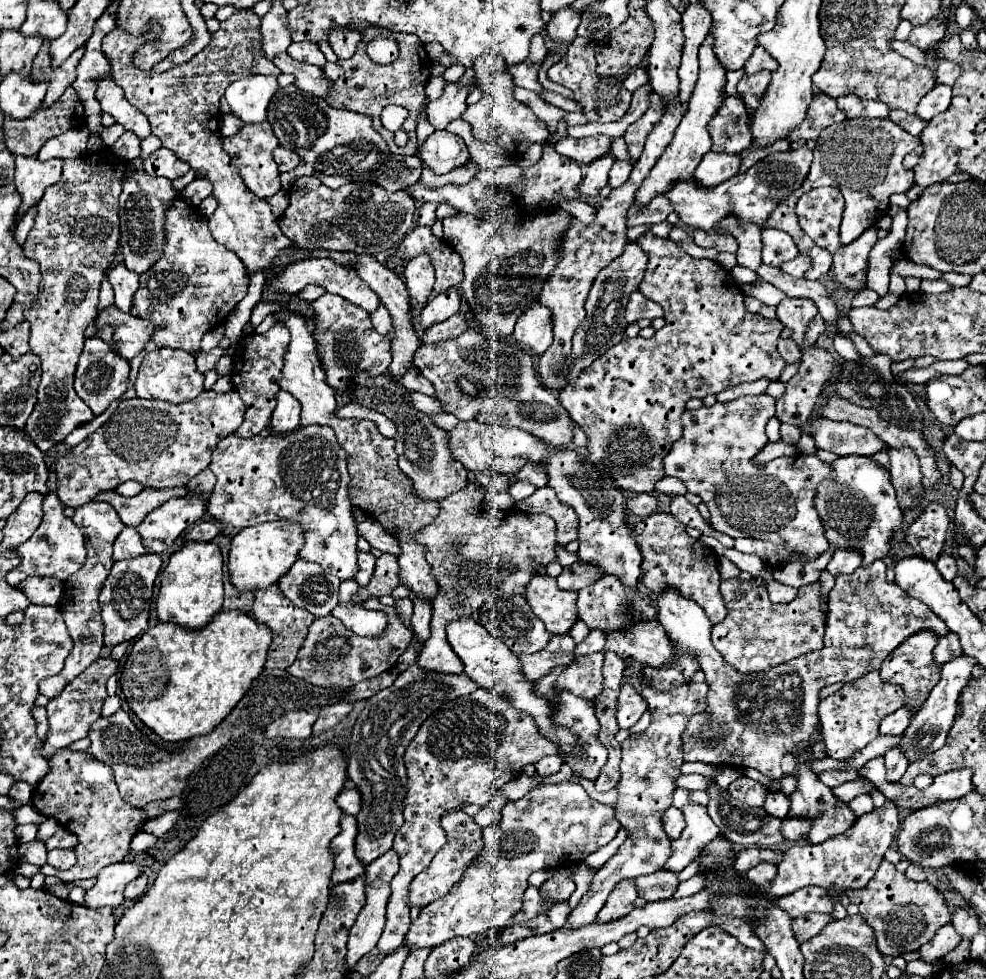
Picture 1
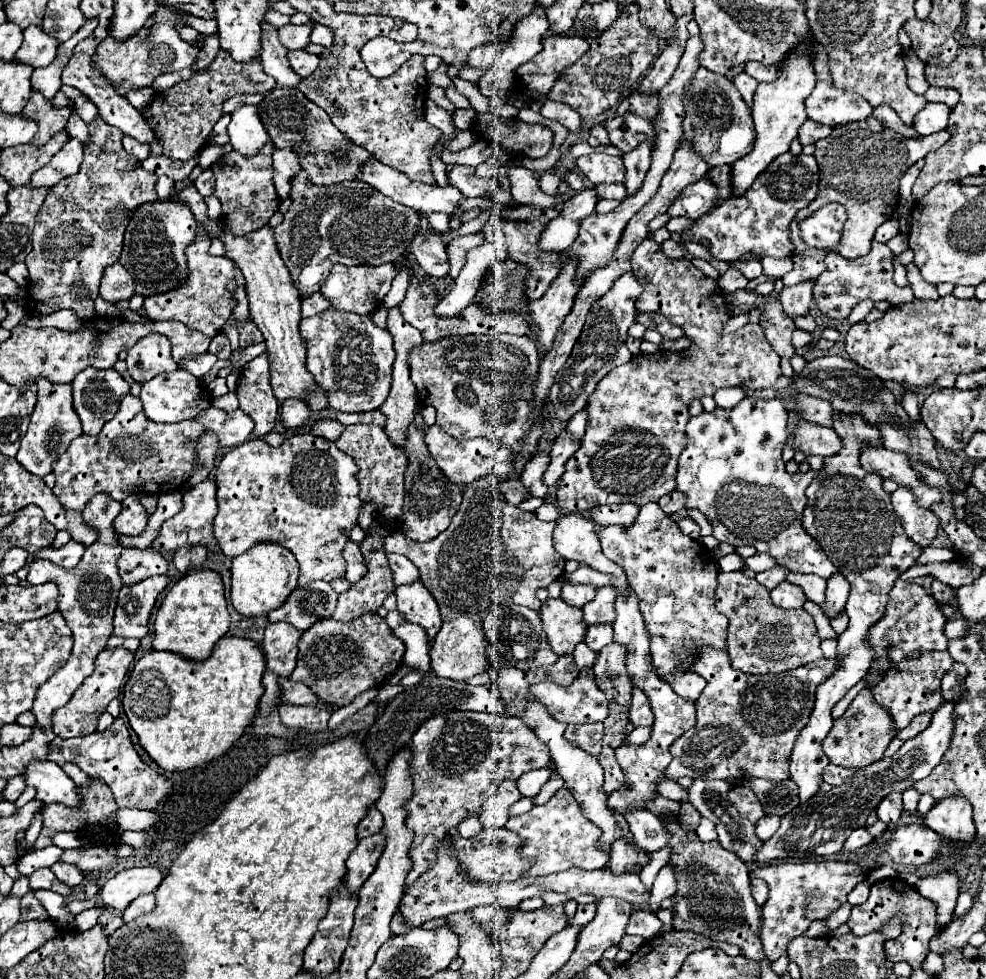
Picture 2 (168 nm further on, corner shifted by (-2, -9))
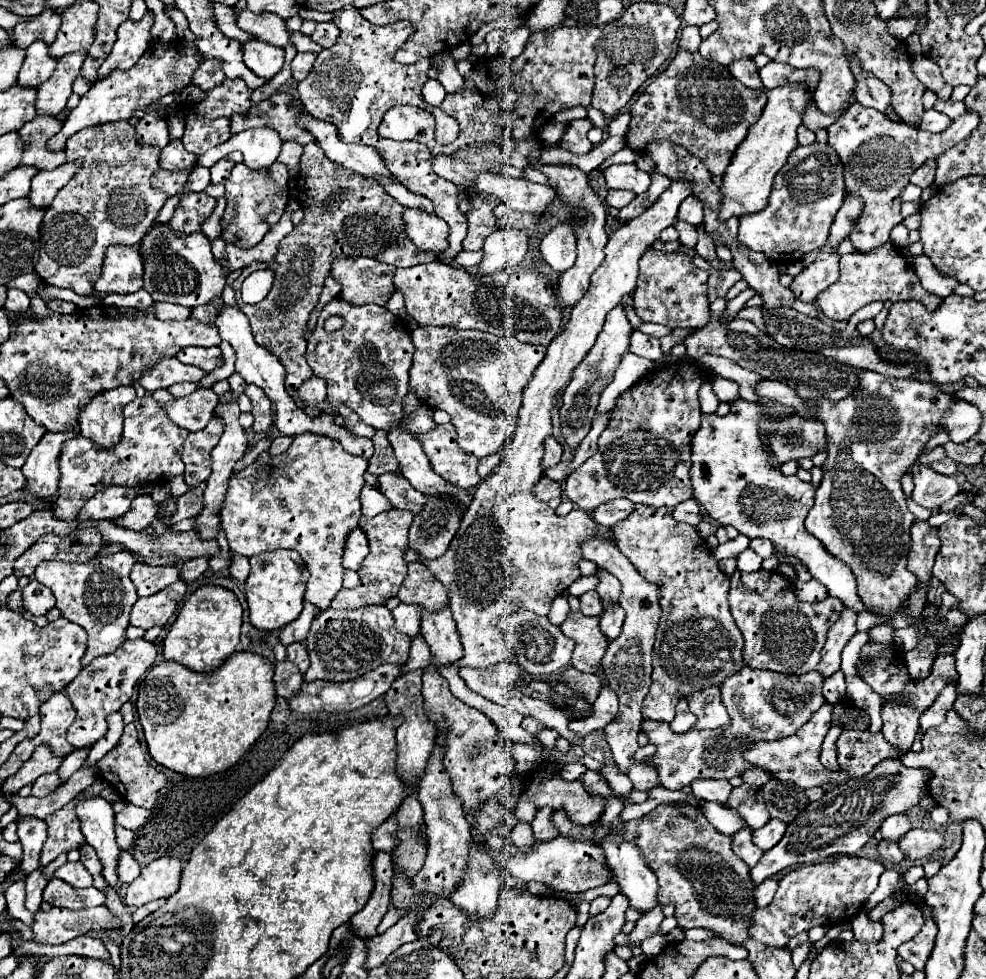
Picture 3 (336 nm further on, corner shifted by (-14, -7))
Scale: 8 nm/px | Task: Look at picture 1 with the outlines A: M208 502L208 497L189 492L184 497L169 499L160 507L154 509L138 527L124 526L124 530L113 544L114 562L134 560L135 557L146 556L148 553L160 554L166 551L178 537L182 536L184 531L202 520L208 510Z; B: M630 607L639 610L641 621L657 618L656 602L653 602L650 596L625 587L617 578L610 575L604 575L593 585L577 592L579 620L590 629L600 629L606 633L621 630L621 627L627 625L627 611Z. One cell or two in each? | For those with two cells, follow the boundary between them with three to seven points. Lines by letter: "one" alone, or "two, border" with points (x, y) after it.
A: two, border (136, 528), (141, 542), (151, 552)
B: one

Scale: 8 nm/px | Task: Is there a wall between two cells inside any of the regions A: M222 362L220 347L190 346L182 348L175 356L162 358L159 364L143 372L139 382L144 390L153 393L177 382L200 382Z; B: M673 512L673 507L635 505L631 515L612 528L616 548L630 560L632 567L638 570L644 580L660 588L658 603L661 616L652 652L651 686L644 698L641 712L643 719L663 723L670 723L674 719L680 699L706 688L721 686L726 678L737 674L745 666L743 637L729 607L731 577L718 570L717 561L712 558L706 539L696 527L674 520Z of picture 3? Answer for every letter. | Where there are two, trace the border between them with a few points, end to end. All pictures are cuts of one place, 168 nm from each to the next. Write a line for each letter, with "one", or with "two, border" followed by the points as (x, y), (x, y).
A: two, border (174, 356), (184, 364), (200, 367), (206, 373)
B: one

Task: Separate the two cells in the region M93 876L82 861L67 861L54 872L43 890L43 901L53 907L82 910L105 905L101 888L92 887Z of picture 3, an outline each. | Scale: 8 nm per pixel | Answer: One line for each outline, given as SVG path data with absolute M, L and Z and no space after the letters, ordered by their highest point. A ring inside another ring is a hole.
M67 861L54 872L53 878L58 878L73 888L84 889L92 887L93 884L93 876L82 864L82 861Z
M53 877L43 890L43 901L53 907L68 908L69 910L82 910L105 905L105 897L101 888L73 888L70 884Z

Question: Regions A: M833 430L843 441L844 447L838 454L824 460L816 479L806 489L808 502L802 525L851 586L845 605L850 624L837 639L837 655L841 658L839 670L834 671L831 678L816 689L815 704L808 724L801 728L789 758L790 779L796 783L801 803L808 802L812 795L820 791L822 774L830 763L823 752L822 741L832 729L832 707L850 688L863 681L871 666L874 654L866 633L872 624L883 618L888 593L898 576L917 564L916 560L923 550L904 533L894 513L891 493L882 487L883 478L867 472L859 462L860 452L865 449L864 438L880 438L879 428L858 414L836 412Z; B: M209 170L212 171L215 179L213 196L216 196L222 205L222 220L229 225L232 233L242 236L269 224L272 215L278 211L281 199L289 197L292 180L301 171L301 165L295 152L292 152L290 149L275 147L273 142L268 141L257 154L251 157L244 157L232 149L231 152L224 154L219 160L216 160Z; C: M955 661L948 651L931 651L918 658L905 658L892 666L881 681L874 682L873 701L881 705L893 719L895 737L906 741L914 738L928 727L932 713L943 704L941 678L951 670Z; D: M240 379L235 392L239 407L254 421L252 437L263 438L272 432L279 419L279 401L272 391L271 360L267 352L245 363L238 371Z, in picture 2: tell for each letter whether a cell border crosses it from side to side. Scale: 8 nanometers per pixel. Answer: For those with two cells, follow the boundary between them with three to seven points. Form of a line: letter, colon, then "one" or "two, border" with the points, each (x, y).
A: one
B: two, border (275, 147), (271, 153), (272, 183), (280, 199)
C: two, border (931, 713), (928, 711), (919, 713), (906, 726), (895, 731)
D: one

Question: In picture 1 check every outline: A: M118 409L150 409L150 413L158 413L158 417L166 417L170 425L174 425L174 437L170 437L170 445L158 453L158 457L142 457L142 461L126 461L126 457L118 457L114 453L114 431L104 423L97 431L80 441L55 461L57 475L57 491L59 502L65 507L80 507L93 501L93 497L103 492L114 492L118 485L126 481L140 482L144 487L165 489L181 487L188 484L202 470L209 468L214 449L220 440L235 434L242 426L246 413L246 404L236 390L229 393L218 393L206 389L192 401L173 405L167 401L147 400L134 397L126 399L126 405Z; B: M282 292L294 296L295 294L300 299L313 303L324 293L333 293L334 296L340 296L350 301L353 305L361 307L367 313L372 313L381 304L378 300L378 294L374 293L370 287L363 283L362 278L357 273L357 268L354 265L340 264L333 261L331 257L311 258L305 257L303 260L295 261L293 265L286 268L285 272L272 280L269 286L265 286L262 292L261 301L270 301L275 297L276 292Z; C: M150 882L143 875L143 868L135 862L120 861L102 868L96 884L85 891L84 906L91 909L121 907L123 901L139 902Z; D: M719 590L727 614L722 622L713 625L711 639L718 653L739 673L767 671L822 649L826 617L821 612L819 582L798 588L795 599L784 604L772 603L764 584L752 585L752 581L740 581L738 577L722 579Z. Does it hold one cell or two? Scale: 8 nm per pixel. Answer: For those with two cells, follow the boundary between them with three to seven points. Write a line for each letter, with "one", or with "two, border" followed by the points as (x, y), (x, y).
A: one
B: two, border (326, 291), (320, 285), (311, 283), (307, 284), (297, 294)
C: two, border (142, 875), (134, 878), (123, 889), (122, 894), (125, 898)
D: one

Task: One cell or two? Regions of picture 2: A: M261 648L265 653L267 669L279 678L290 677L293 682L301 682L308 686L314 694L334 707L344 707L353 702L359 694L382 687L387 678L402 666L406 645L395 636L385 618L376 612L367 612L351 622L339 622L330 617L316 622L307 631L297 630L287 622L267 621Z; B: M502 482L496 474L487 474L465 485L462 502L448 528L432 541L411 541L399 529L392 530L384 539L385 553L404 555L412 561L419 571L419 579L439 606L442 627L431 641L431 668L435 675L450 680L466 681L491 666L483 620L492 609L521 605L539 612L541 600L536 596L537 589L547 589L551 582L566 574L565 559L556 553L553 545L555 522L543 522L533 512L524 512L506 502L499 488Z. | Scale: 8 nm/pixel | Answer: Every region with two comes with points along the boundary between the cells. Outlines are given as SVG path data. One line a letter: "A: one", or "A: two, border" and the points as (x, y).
A: two, border (303, 631), (297, 641), (296, 665), (289, 676)
B: one

